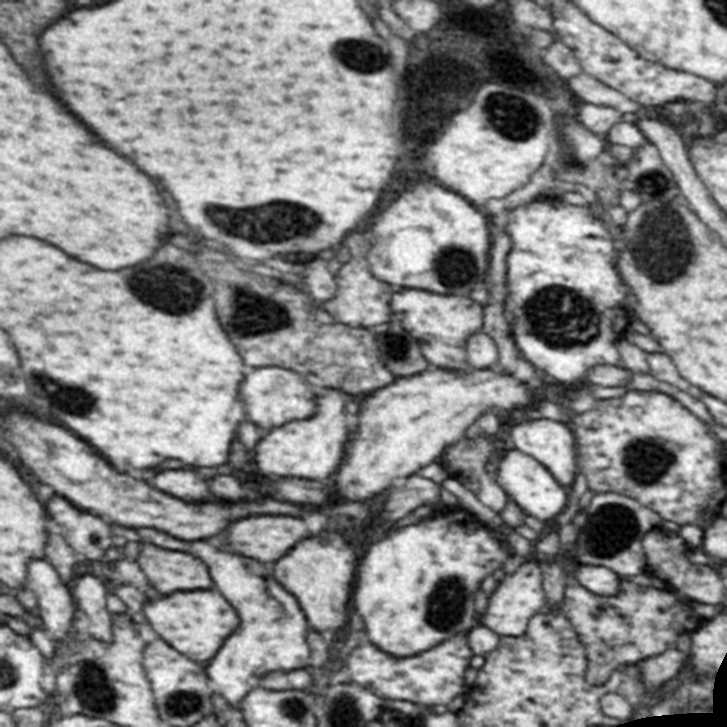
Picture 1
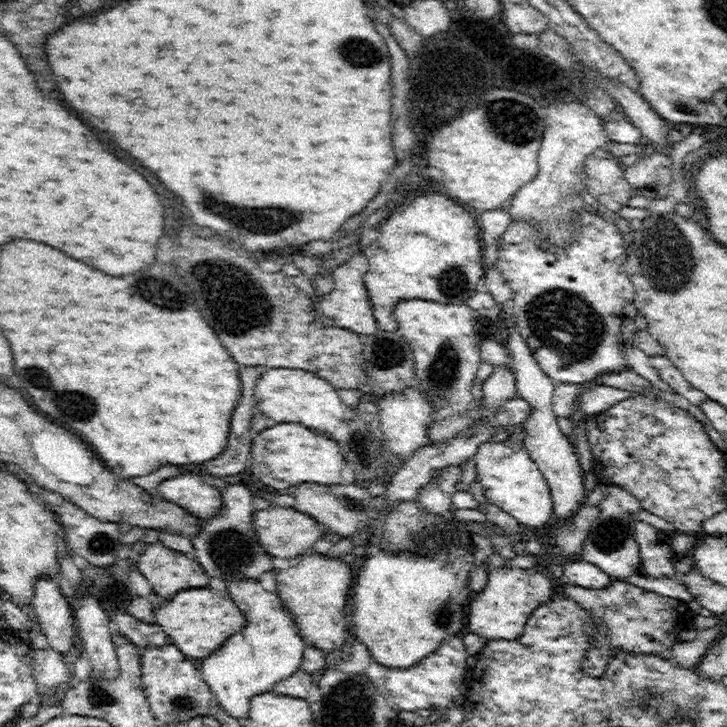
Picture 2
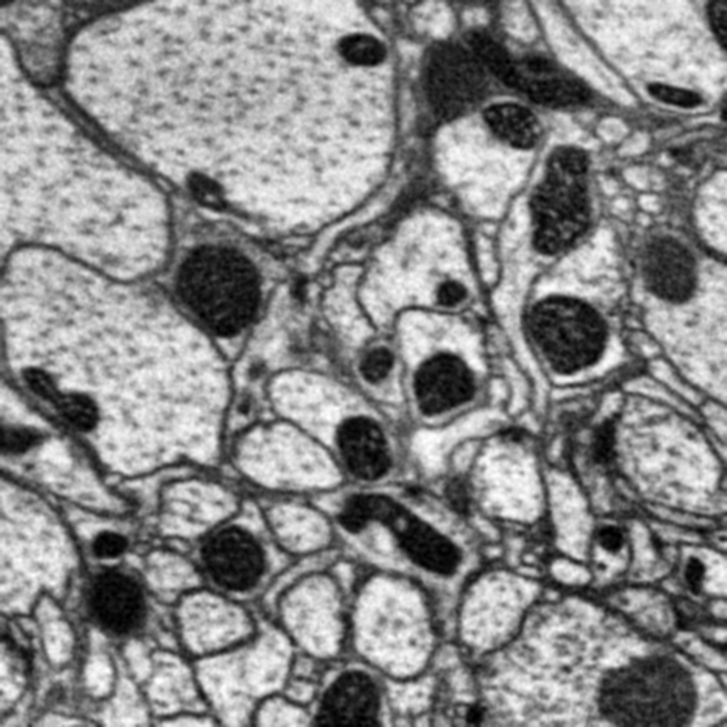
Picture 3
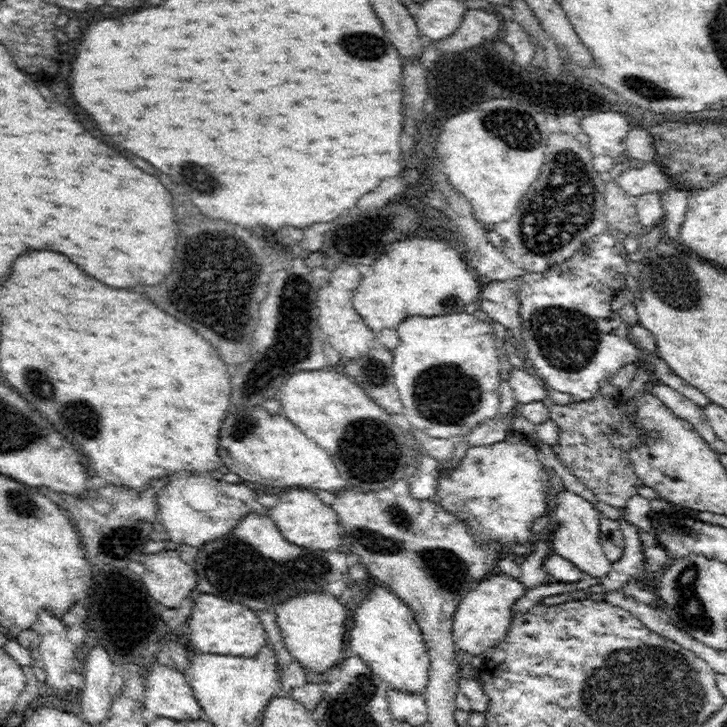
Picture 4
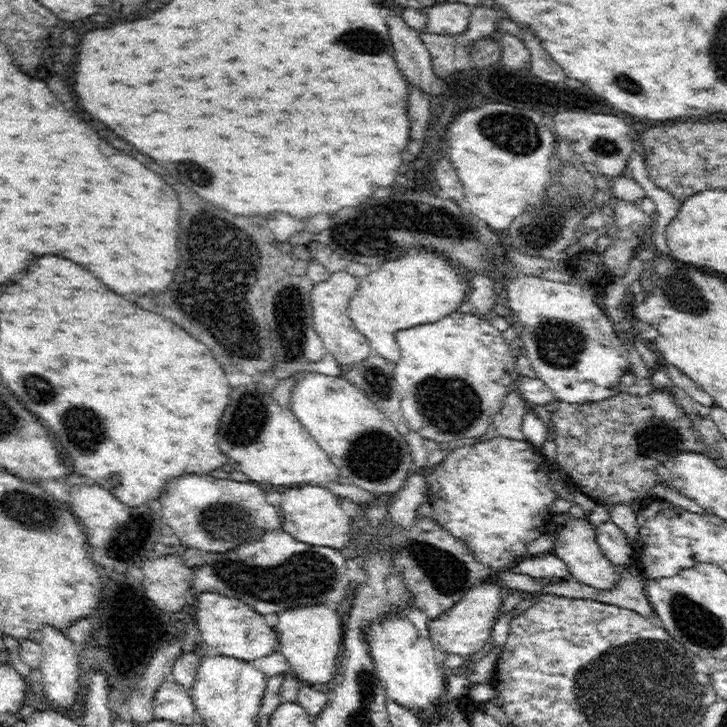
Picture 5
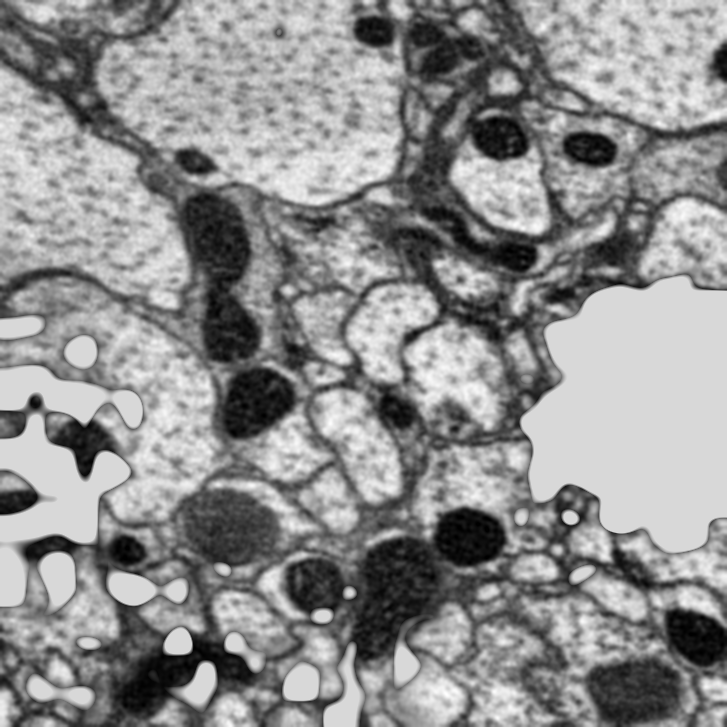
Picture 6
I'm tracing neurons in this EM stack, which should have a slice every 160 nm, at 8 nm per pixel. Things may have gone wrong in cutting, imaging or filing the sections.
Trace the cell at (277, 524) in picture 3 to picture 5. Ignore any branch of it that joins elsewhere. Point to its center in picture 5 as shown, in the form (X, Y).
(313, 514)

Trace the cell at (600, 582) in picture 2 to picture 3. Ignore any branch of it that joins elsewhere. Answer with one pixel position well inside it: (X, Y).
(566, 572)

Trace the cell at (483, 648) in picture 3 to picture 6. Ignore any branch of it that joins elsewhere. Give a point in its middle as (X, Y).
(448, 633)

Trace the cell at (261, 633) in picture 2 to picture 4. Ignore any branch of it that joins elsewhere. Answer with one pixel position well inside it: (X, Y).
(232, 691)

